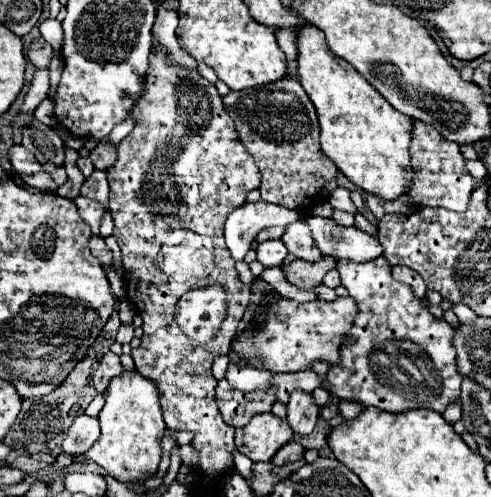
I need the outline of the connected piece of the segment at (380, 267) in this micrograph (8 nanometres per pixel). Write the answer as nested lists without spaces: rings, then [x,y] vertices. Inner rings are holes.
[[[383,256],[367,264],[337,262],[335,268],[341,274],[341,284],[349,290],[349,296],[357,302],[359,312],[355,316],[351,330],[343,336],[341,358],[335,366],[329,368],[325,388],[337,398],[361,400],[363,406],[375,406],[385,412],[429,408],[443,414],[451,402],[459,402],[463,378],[459,378],[459,372],[455,370],[455,348],[451,346],[453,328],[445,320],[431,316],[421,306],[411,286],[397,282],[391,276],[391,266]]]

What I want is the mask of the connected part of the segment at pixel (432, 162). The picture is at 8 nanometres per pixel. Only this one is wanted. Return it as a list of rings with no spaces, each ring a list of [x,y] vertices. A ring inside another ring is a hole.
[[[415,122],[415,134],[411,140],[411,162],[413,162],[415,184],[409,190],[409,198],[413,198],[419,206],[429,208],[443,206],[455,212],[467,210],[469,196],[475,188],[475,180],[465,172],[465,158],[459,152],[459,144],[447,142],[433,126]]]

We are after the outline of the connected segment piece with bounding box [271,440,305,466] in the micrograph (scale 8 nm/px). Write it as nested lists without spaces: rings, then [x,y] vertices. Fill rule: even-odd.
[[[295,440],[287,442],[287,446],[283,446],[277,454],[275,454],[275,460],[271,460],[275,466],[283,466],[283,464],[289,464],[289,462],[297,462],[301,460],[305,454],[305,448],[301,444],[297,444]]]

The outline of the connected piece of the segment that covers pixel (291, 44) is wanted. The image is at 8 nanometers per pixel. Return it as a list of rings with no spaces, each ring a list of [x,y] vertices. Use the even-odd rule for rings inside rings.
[[[277,29],[275,35],[278,45],[286,55],[287,60],[295,61],[298,51],[296,50],[293,32],[289,29]]]

